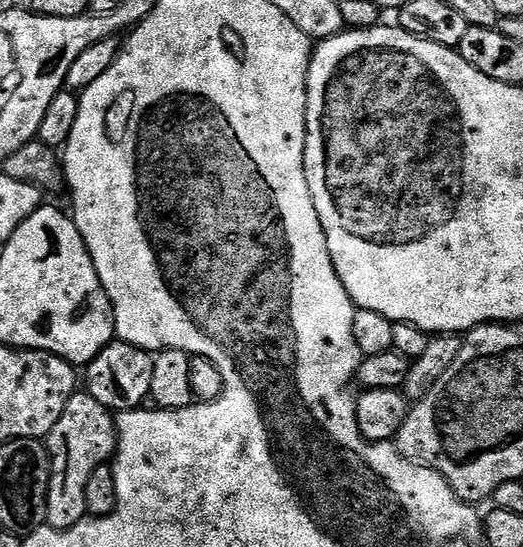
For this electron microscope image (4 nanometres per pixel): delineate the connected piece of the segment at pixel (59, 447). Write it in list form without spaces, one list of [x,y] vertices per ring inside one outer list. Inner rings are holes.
[[[75,391],[68,399],[68,407],[56,419],[48,438],[50,450],[50,486],[48,487],[48,511],[46,525],[51,529],[70,529],[79,525],[87,516],[84,503],[84,487],[96,467],[107,464],[118,448],[116,417],[92,395]]]

